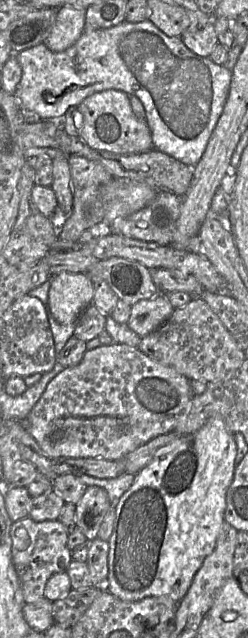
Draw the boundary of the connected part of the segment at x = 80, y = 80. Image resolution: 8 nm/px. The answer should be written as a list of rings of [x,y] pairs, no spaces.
[[[148,19],[138,23],[124,21],[114,27],[84,31],[75,44],[62,52],[53,52],[41,43],[16,56],[22,69],[16,95],[23,110],[35,113],[42,120],[63,119],[69,108],[78,107],[95,93],[119,90],[135,95],[144,106],[154,149],[191,168],[200,161],[222,114],[232,77],[232,72],[224,65],[217,65],[209,57],[193,53],[180,37],[167,36]]]

